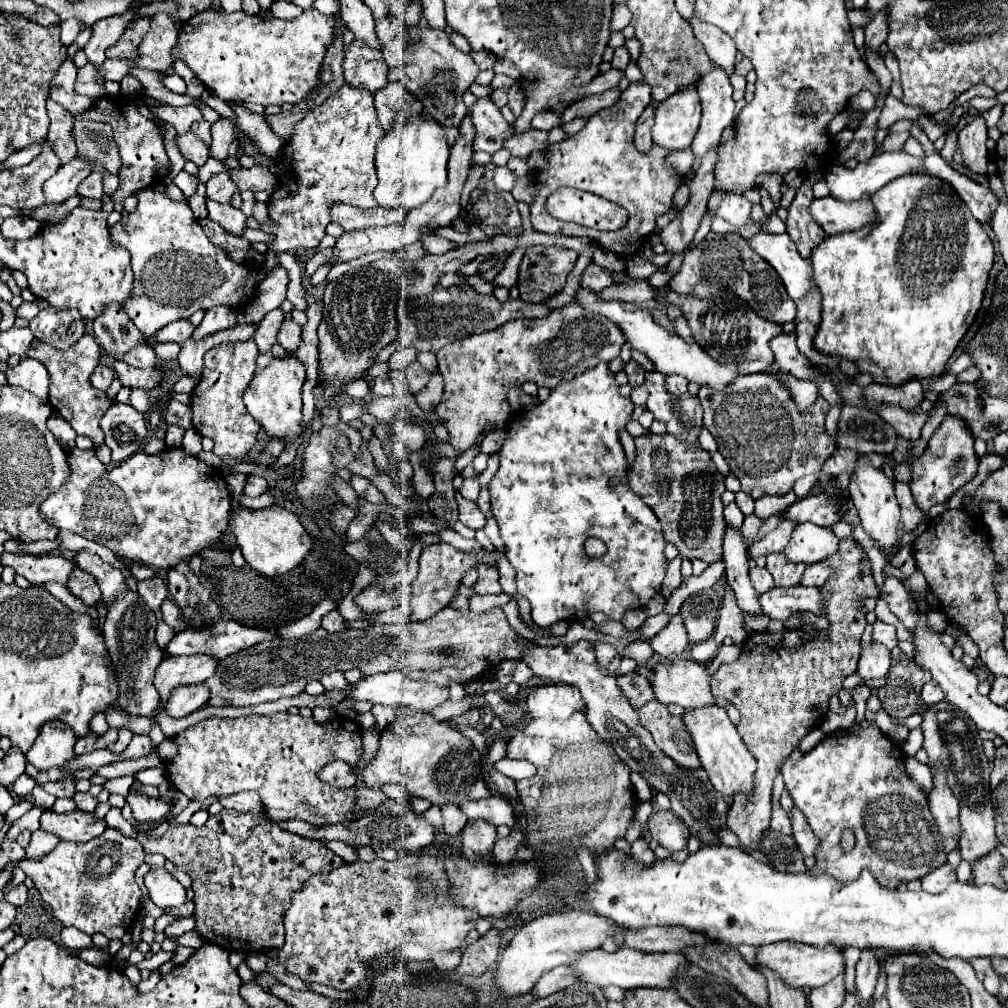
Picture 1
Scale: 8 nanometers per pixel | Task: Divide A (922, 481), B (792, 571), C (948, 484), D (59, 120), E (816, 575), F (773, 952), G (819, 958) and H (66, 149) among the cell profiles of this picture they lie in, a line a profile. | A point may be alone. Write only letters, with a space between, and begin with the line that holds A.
A C
B
D H
E
F G

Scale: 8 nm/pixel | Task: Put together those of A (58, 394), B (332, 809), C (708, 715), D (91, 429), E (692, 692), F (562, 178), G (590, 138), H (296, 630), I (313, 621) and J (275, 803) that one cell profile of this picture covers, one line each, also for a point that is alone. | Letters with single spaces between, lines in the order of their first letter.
A D
B J
C
E
F G
H I

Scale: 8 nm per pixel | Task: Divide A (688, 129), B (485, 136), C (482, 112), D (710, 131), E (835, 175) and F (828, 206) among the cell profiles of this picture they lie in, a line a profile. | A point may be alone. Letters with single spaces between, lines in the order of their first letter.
A
B C
D
E
F

